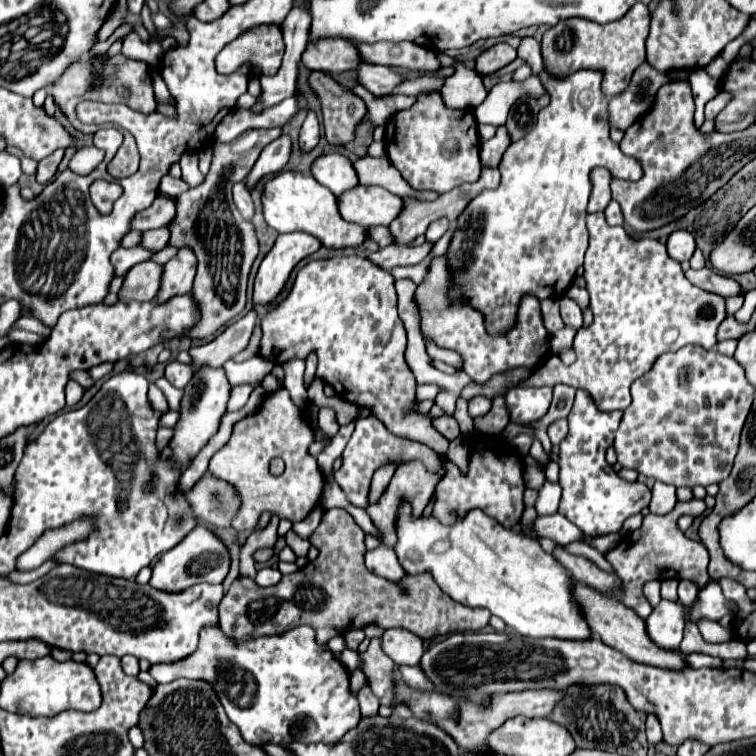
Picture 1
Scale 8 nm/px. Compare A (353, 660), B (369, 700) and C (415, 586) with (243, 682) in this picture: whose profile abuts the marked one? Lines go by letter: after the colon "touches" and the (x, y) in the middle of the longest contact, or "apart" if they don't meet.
A: touches (343, 665)
B: touches (359, 706)
C: touches (273, 634)

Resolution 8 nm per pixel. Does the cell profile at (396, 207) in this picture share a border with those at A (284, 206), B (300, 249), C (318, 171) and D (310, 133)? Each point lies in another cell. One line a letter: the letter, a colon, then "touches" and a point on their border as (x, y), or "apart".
A: touches (345, 218)
B: apart
C: touches (348, 191)
D: apart

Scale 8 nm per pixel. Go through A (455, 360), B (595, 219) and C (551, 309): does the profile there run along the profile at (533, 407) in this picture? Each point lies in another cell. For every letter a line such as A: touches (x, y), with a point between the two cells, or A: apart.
A: apart
B: touches (533, 386)
C: apart

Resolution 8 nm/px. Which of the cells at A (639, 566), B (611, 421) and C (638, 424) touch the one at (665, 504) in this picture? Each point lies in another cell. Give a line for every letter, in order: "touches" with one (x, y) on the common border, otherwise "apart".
A: touches (664, 514)
B: touches (650, 498)
C: touches (667, 483)

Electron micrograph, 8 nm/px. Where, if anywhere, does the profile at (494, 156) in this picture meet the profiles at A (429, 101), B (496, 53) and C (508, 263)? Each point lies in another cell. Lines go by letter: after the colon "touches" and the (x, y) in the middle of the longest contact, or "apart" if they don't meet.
A: touches (478, 156)
B: apart
C: touches (503, 154)

